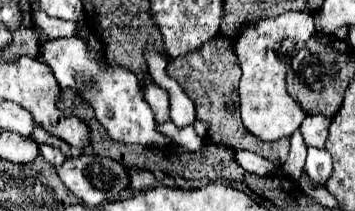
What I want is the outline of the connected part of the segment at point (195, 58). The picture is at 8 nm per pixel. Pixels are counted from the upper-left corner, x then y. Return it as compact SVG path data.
M218 36L210 42L206 42L200 50L190 52L180 58L172 58L166 68L168 76L176 78L176 82L182 86L182 90L190 96L190 100L196 106L196 116L208 126L208 138L214 144L222 144L234 150L250 150L266 160L270 160L276 166L282 166L288 158L290 138L282 138L278 142L264 142L250 134L242 120L240 120L240 108L238 108L238 82L242 76L242 70L238 70L238 58L234 58L234 46L230 38Z

